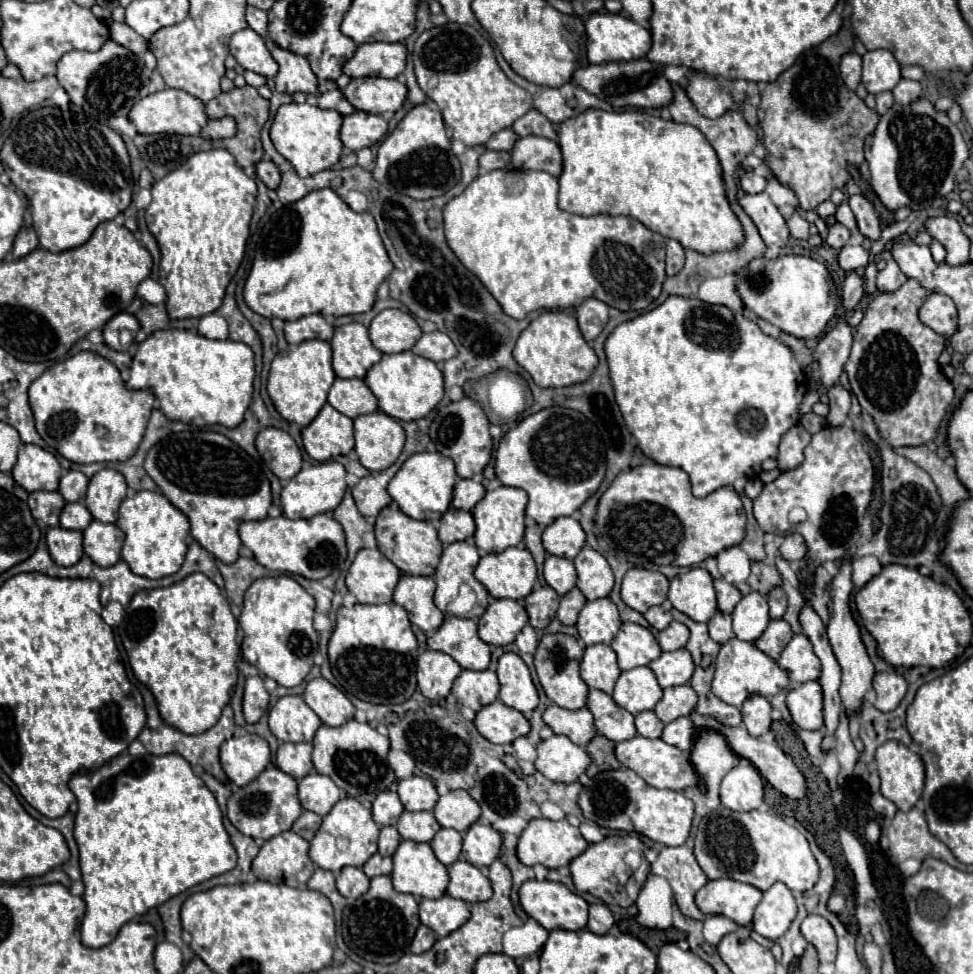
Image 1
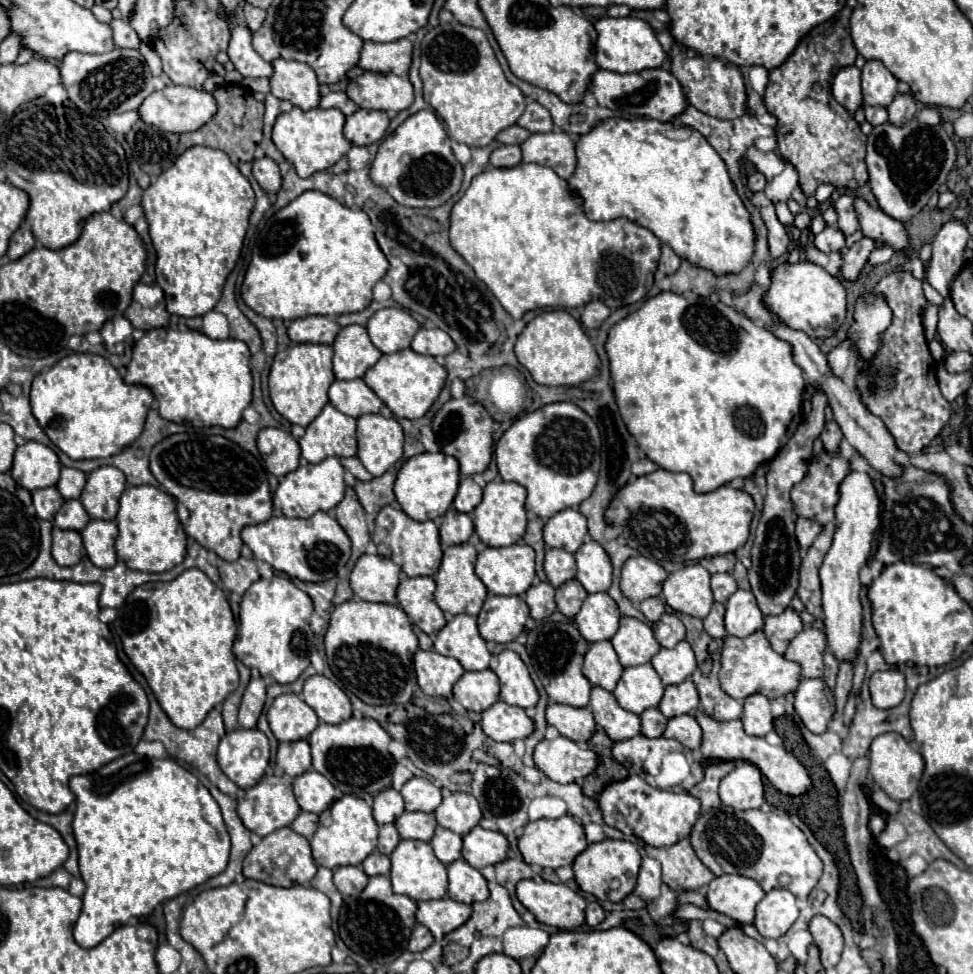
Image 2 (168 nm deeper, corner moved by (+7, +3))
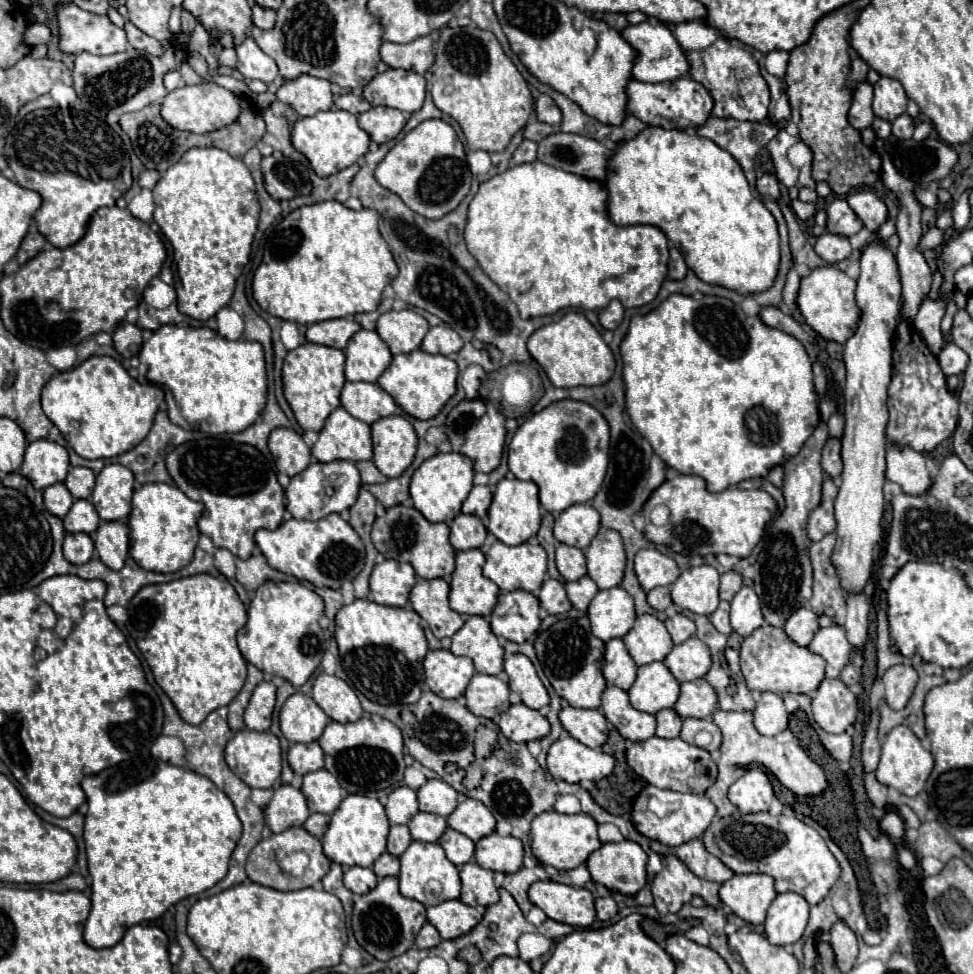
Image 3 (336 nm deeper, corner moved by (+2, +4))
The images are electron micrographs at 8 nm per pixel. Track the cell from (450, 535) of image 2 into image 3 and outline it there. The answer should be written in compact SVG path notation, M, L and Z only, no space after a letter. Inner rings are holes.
M461 513L451 523L451 545L457 551L481 549L485 537L487 537L487 527L475 515Z

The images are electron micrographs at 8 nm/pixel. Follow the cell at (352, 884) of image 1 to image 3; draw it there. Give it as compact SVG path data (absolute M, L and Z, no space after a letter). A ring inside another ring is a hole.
M349 867L345 869L343 883L353 893L363 895L363 893L369 893L377 885L377 875L373 873L371 867Z

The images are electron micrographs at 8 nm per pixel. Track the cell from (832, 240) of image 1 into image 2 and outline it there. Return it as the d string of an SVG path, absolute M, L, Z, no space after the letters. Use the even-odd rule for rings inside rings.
M826 226L820 234L814 236L814 244L818 250L830 254L834 250L842 250L844 248L844 234L840 228L832 228L832 226Z

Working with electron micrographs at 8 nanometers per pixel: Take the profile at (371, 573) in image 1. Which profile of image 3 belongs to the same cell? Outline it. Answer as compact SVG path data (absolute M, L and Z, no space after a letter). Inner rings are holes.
M383 561L371 573L371 597L379 605L405 607L411 587L417 583L415 569L409 563Z

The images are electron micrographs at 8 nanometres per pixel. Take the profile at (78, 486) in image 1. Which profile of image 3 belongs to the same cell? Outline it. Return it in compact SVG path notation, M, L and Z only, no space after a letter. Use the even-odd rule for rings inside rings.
M73 467L65 479L65 485L75 499L89 499L95 487L95 473L87 467Z

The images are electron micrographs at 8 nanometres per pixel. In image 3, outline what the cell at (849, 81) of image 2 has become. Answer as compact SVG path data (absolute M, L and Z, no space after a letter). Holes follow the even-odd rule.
M867 81L859 83L855 89L855 95L853 95L851 109L849 109L849 123L857 131L871 127L871 123L875 119L875 115L871 111L871 101L873 101L873 87Z

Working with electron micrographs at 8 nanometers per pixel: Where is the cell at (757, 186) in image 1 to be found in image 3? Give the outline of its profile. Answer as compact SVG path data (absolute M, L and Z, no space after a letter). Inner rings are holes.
M763 175L761 179L757 179L757 191L761 195L767 195L771 199L779 199L779 183L775 175Z

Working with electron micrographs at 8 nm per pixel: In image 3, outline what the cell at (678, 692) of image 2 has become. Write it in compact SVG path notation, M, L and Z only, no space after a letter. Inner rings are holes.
M705 679L681 683L681 695L675 705L675 711L683 719L685 717L705 719L713 715L715 709L717 709L717 693Z

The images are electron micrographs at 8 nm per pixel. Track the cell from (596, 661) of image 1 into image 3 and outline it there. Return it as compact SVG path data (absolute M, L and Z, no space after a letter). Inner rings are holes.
M613 639L605 647L605 665L603 675L609 685L629 689L637 677L637 665L629 655L623 639Z

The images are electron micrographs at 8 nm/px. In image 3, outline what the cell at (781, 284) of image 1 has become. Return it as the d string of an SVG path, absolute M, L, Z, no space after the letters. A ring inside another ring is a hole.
M825 265L825 267L813 269L809 277L801 279L801 289L797 297L797 305L807 325L811 325L823 339L837 341L843 345L857 331L857 323L861 315L855 303L855 287L857 283L837 267Z

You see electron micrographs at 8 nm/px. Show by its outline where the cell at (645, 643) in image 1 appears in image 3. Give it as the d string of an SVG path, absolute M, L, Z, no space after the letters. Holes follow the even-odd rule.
M639 615L623 641L637 665L663 661L673 649L673 641L665 629L665 623L655 615Z

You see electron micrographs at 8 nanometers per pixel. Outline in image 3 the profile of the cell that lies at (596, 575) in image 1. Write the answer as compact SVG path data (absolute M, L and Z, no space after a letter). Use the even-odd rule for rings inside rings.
M601 529L591 545L585 549L589 577L599 589L611 589L621 585L625 571L625 547L621 535L613 529Z

